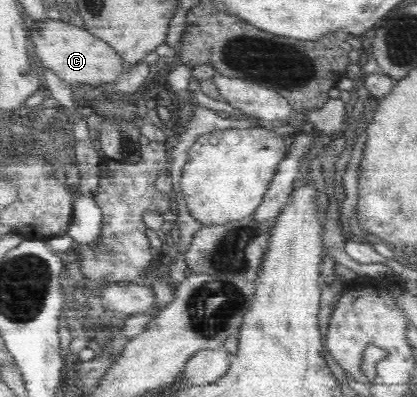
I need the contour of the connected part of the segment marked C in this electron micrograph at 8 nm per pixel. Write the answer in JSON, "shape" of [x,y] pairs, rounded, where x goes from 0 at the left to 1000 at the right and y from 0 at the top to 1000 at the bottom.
{"shape":[[[120,48],[72,65],[84,146],[98,166],[127,176],[146,202],[170,214],[192,207],[235,219],[276,204],[285,186],[300,181],[300,156],[283,128],[204,71]]]}

